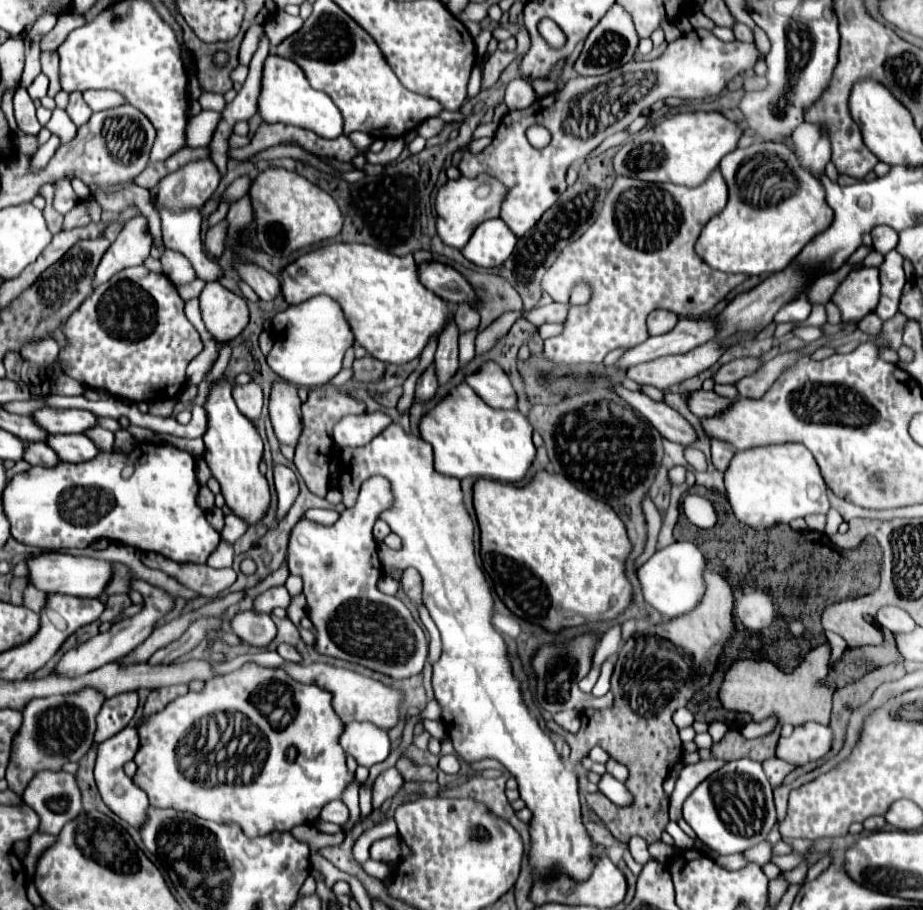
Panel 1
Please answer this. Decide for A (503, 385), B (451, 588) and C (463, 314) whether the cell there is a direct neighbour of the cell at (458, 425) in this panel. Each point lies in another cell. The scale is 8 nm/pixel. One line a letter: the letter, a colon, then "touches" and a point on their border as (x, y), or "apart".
A: touches (486, 402)
B: touches (433, 460)
C: apart

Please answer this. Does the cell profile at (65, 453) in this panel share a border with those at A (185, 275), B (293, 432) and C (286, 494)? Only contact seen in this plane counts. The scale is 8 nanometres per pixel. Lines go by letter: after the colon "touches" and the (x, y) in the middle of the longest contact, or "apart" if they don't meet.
A: apart
B: apart
C: apart

